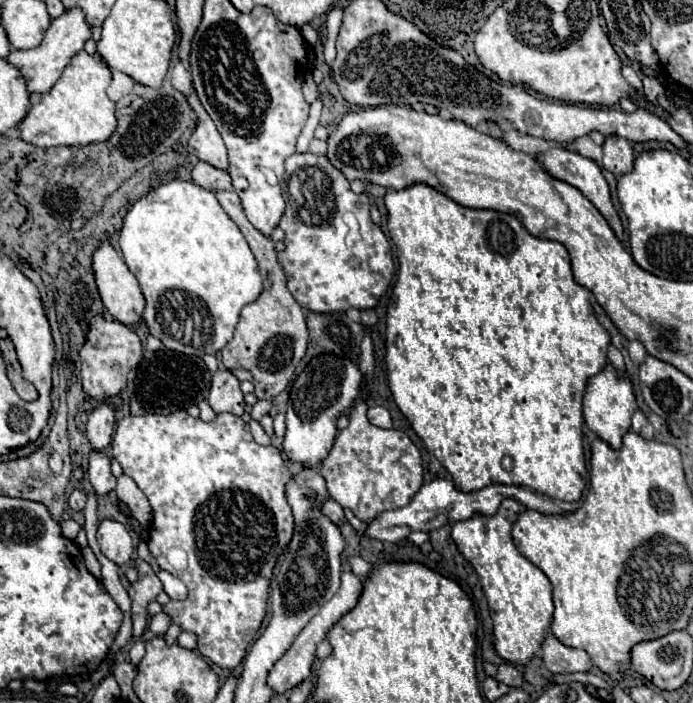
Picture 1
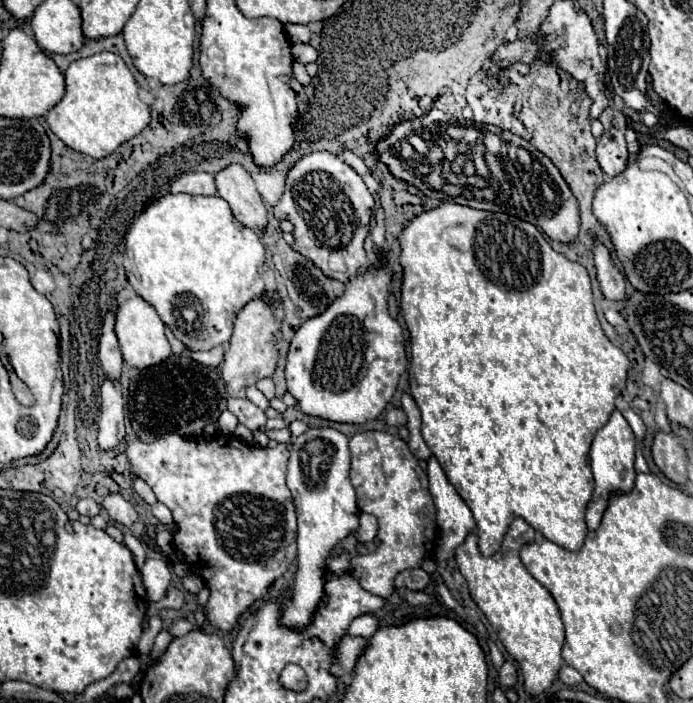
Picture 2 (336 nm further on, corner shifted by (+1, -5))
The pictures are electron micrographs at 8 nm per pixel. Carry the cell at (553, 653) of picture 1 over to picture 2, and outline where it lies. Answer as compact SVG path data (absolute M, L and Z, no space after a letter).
M563 666L561 670L559 670L559 680L563 682L563 684L567 684L567 686L577 686L579 682L583 682L583 676L575 670L575 668L571 668L571 666Z

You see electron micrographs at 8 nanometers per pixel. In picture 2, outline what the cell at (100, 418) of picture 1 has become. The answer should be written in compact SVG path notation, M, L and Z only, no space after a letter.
M109 312L105 318L101 342L99 342L99 360L101 360L105 378L119 380L121 372L123 372L123 356L121 356L121 350L117 344L117 336L113 332L113 324L115 324L115 316L113 316L113 312Z

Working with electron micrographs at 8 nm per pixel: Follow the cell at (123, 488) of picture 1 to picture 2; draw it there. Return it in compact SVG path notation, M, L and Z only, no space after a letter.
M135 478L133 480L133 488L135 488L135 492L149 504L149 506L153 506L155 502L157 502L157 498L155 498L155 494L153 494L153 490L141 480L141 478Z

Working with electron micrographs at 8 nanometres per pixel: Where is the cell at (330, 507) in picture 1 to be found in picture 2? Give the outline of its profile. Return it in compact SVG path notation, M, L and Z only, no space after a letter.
M371 514L359 516L359 528L353 532L357 542L367 546L367 550L373 550L373 538L377 536L377 518Z

